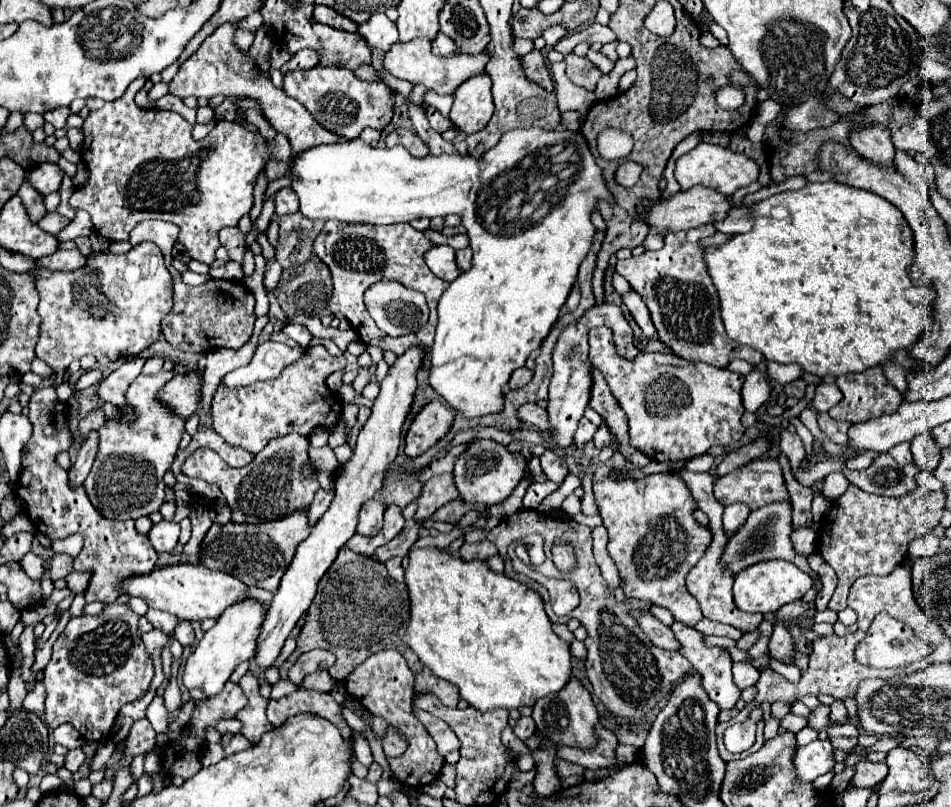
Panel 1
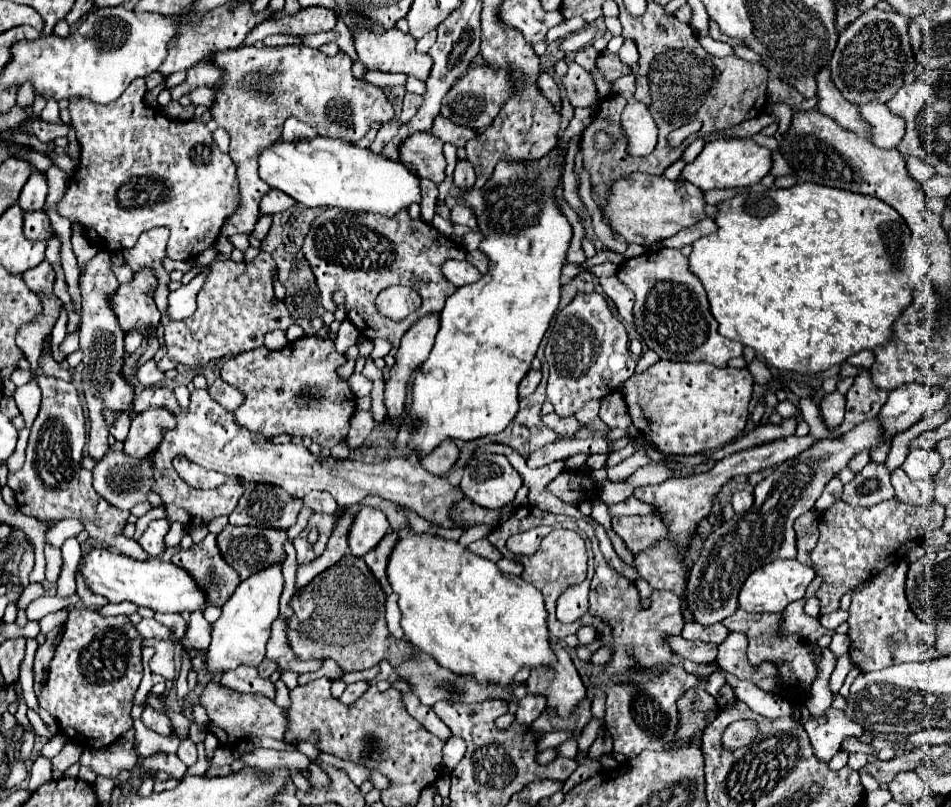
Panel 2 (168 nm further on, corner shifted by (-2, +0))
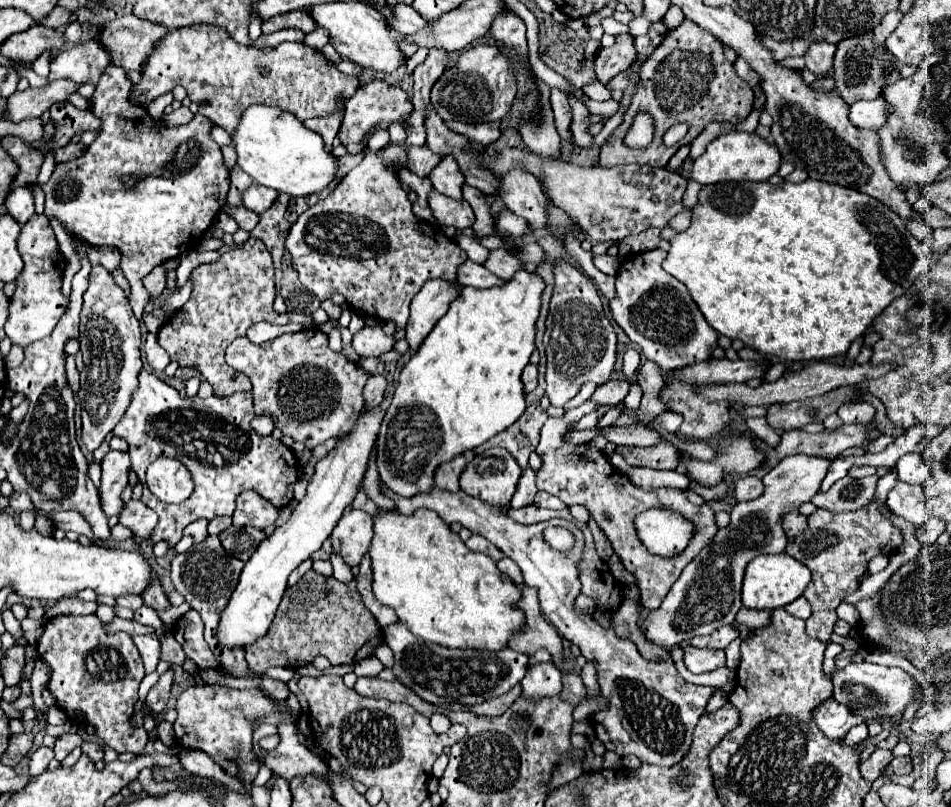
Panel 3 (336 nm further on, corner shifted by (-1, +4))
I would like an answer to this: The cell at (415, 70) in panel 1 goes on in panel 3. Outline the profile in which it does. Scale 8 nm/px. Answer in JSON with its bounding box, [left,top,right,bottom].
[309,1,407,73]

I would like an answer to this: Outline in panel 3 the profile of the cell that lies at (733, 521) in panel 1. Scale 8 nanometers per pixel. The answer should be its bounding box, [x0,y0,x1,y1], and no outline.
[735,477,763,501]

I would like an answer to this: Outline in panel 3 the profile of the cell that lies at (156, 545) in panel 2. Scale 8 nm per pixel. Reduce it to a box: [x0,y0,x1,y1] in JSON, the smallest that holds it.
[119,501,157,541]

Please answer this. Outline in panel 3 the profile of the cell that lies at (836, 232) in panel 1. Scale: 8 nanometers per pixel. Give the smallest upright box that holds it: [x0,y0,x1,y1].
[663,179,919,361]

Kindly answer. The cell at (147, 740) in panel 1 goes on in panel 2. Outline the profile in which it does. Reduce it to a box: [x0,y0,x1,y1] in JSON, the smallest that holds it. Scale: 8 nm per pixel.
[142,705,172,735]

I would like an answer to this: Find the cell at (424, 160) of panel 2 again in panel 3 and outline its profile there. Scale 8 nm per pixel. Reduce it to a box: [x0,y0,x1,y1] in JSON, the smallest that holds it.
[429,155,465,199]

